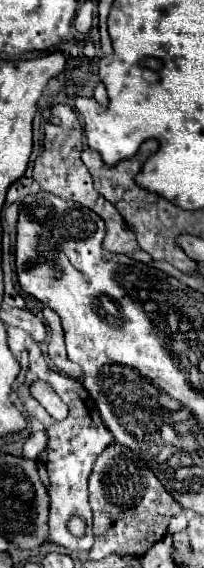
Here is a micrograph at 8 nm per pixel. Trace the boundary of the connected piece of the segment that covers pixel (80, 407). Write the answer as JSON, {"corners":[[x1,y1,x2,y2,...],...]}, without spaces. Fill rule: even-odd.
{"corners":[[34,354,32,358,32,370,28,374,28,380,24,386,18,388,18,396,20,400,24,402,24,406,28,408,28,414,34,418,38,418,46,432,48,432,48,446,44,450,44,456,46,460,38,460,38,466,40,466,40,472,44,476,44,484,48,486,48,492,50,492,50,540,54,544,60,544,68,550,74,550,74,552,88,552,92,548,92,524,93,514,88,504,88,476,90,476,90,470,94,466,94,458,98,458,100,450,104,450,106,446,110,446,110,442,114,440,114,436,110,434,110,430,106,430,90,394,86,392,86,388,82,386,82,382,66,376,66,374,60,374,56,370,52,370,46,362,44,362,44,356,40,354],[30,380,46,380,54,390,56,394,68,404,70,408,70,414,58,422,54,420,48,412,40,405,30,394,28,386,30,386],[78,514,78,518,82,518,86,522,86,534,82,538,74,538,74,534,70,534,66,530,66,522]]}

